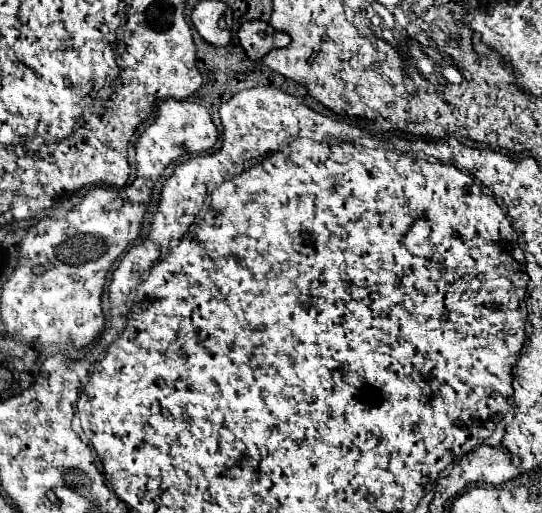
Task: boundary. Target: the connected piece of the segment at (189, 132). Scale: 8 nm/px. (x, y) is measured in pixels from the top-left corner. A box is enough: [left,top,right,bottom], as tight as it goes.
[135,100,217,176]

